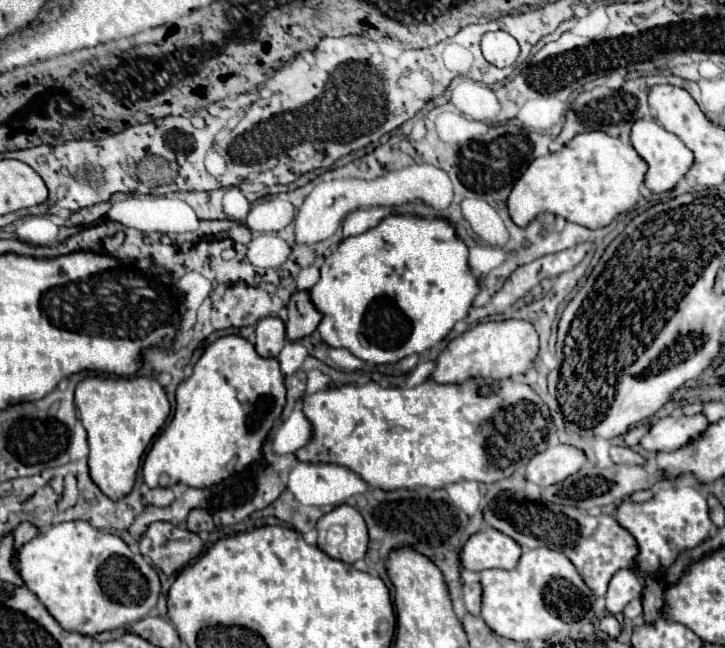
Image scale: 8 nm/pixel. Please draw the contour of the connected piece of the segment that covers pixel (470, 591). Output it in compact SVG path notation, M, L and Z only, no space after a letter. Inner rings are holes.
M480 583L462 585L462 599L464 599L466 611L478 617L480 615L480 599L482 599L482 587L480 587Z

